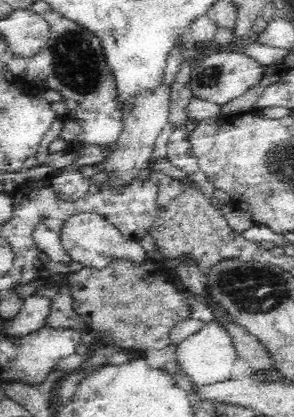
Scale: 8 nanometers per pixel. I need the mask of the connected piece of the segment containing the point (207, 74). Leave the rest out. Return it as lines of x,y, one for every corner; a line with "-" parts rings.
230,50
215,52
195,61
190,87
199,97
209,99
221,106
255,86
263,78
265,67
257,61
257,58
244,55
243,52
230,52

